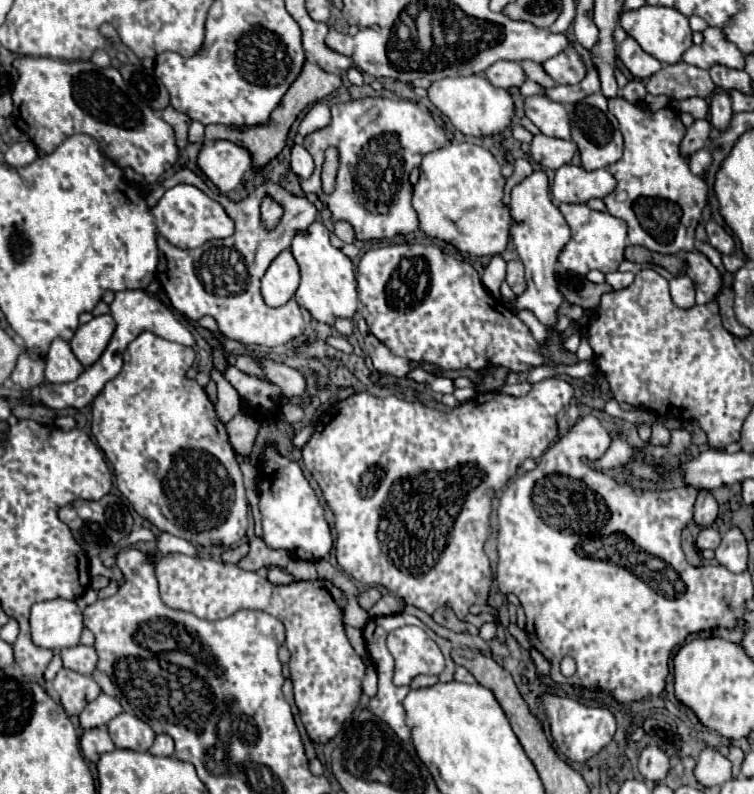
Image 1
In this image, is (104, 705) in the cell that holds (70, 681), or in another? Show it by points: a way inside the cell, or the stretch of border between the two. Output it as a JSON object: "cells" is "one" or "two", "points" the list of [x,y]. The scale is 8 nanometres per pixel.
{"cells":"two","points":[[78,718],[79,714],[85,709],[85,706],[95,700],[95,698],[98,698],[99,694],[102,693]]}

